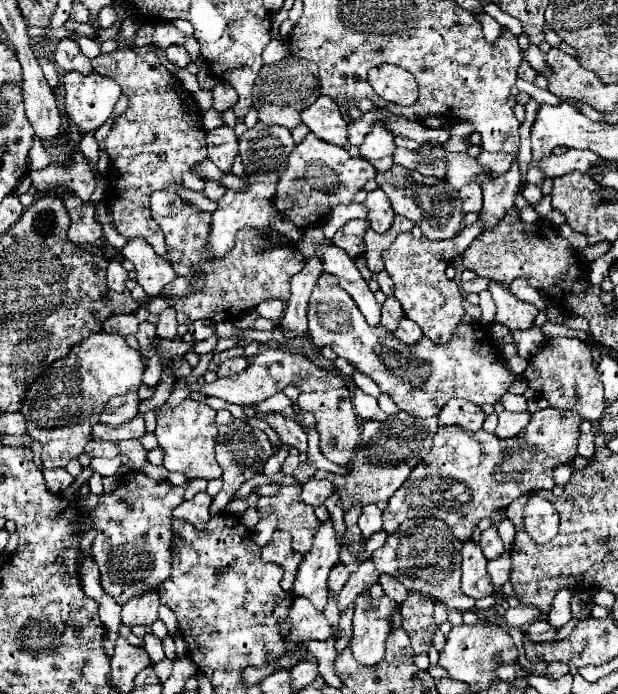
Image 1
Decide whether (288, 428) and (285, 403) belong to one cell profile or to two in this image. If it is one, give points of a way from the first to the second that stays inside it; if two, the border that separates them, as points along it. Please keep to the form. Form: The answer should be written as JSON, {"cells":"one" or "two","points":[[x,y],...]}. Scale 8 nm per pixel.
{"cells":"two","points":[[256,405],[265,414],[269,412],[280,413],[300,423]]}

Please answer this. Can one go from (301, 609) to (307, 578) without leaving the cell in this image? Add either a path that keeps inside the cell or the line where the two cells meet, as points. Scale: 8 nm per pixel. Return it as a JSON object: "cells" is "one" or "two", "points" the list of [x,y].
{"cells":"two","points":[[294,597],[306,597],[306,599],[309,599],[312,602],[312,605],[314,605],[314,607],[316,607],[316,609],[319,612],[323,612]]}

